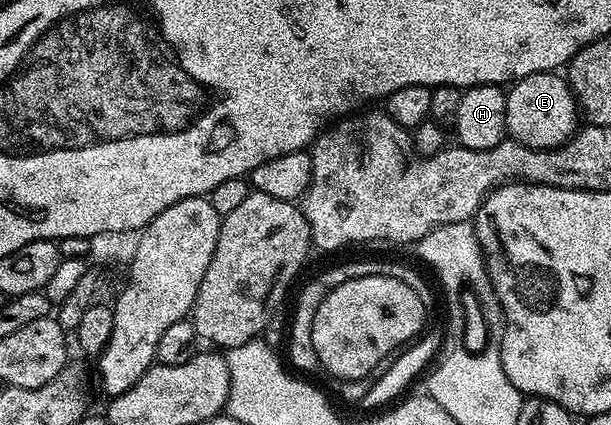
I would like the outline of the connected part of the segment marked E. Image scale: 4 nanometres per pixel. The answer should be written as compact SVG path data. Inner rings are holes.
M543 71L527 75L524 79L517 79L511 84L510 97L506 101L506 125L508 135L516 142L526 145L530 149L550 149L560 147L566 140L572 138L578 130L578 108L576 99L568 87L568 80L556 71Z

